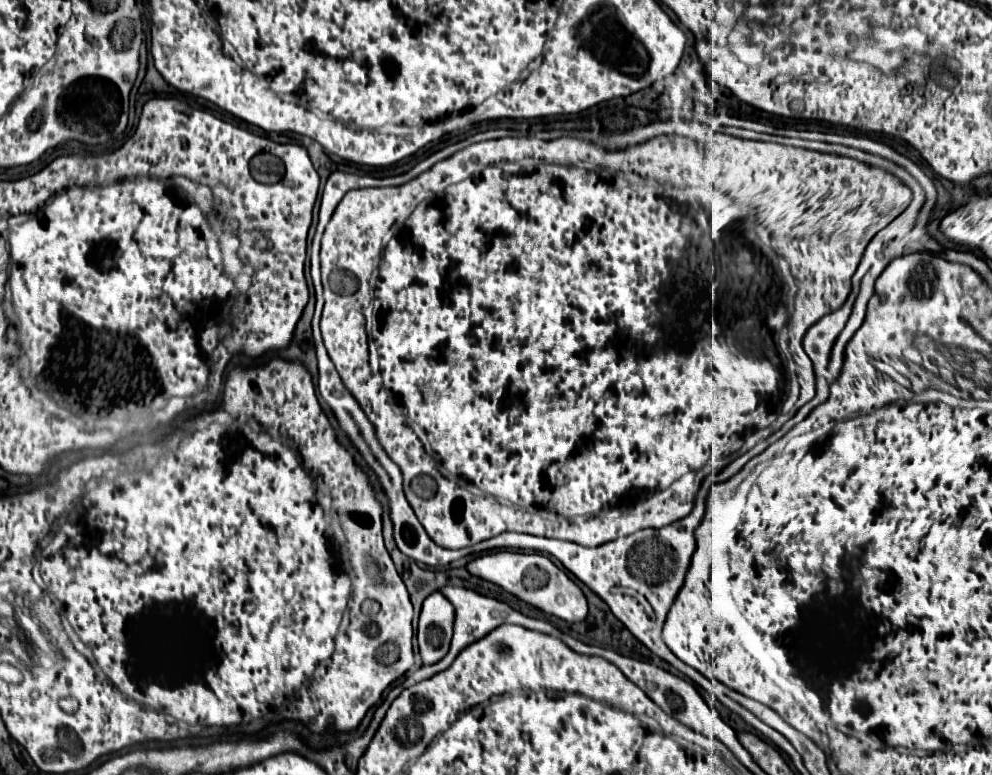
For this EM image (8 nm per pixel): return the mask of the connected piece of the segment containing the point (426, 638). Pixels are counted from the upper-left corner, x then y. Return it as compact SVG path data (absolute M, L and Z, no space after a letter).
M433 592L425 598L417 629L419 654L423 664L435 664L447 654L453 622L455 608L443 596L443 592Z

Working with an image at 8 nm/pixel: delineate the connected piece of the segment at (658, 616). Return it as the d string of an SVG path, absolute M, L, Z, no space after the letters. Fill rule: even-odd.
M683 522L669 524L665 528L653 530L639 530L635 534L629 534L627 538L617 538L613 542L607 542L597 548L585 548L575 542L565 542L565 540L553 540L553 538L539 538L539 536L529 536L529 534L499 534L495 538L489 538L481 544L487 544L487 548L515 548L515 550L531 550L531 552L543 552L555 556L569 572L573 572L583 584L587 584L597 596L601 596L611 612L627 626L627 630L643 642L651 652L655 652L659 658L675 666L679 672L689 676L691 680L699 680L703 688L707 686L707 678L681 662L663 642L661 638L661 626L665 622L665 616L675 600L675 594L683 586L683 578L691 560L691 532L681 530ZM627 592L639 592L641 596L647 598L647 602L653 606L653 618L647 616L645 608L637 602L637 598L629 596Z

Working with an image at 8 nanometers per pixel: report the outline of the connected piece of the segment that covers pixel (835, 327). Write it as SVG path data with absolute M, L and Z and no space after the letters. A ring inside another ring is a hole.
M851 294L847 298L847 302L843 304L843 308L827 314L823 320L813 324L803 338L803 348L815 368L815 382L817 382L817 394L813 398L815 406L823 404L827 400L827 392L829 392L829 384L831 384L831 378L827 372L829 346L835 342L835 336L839 336L839 332L843 330L843 324L847 324L855 296L857 294Z

